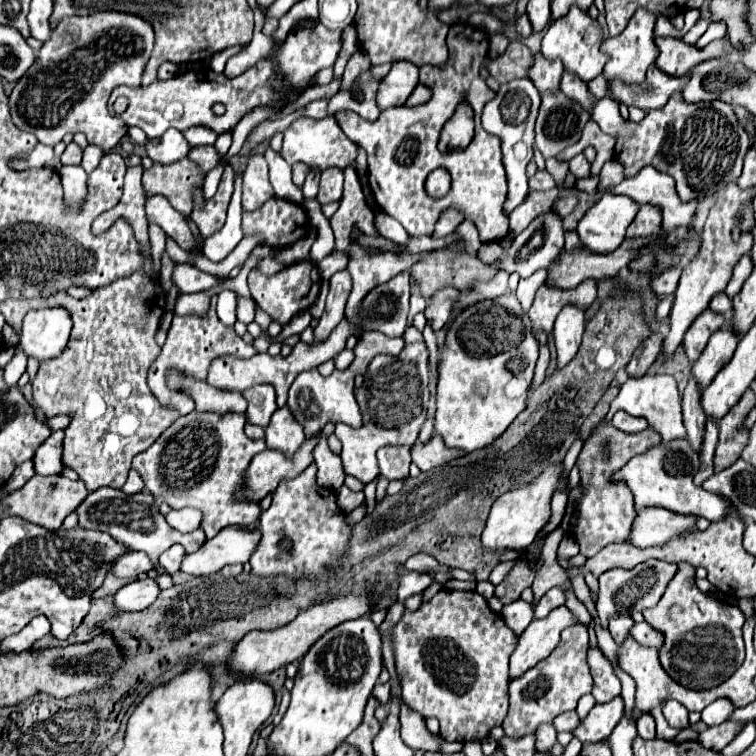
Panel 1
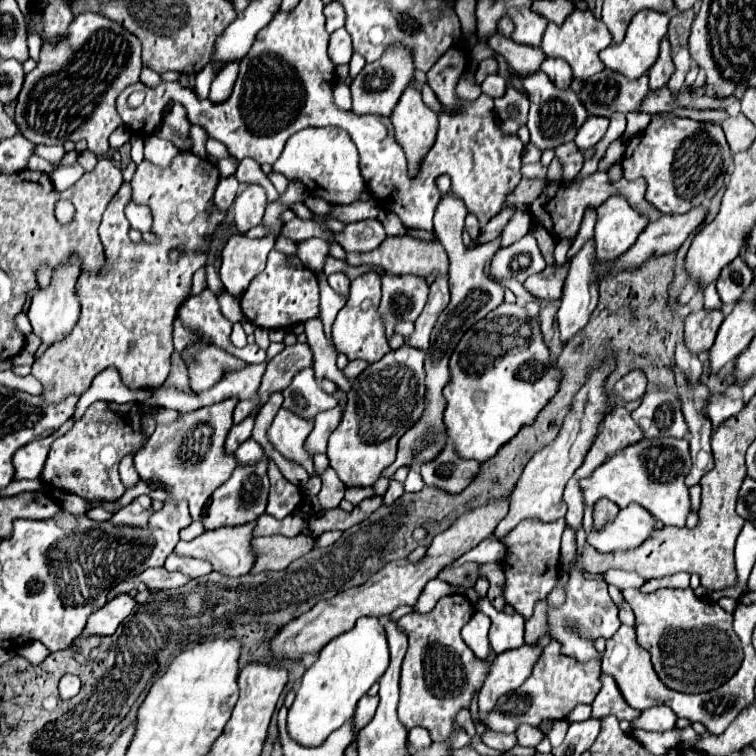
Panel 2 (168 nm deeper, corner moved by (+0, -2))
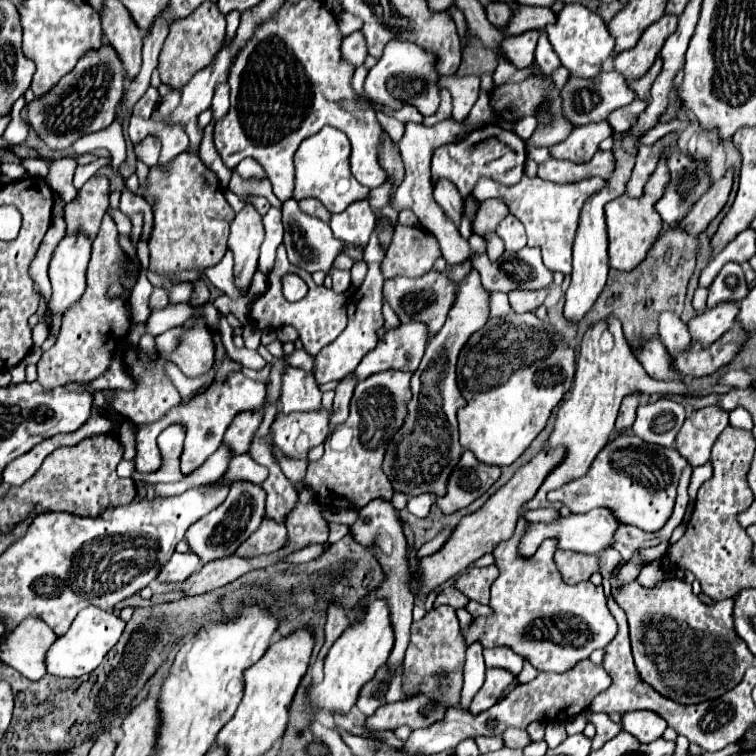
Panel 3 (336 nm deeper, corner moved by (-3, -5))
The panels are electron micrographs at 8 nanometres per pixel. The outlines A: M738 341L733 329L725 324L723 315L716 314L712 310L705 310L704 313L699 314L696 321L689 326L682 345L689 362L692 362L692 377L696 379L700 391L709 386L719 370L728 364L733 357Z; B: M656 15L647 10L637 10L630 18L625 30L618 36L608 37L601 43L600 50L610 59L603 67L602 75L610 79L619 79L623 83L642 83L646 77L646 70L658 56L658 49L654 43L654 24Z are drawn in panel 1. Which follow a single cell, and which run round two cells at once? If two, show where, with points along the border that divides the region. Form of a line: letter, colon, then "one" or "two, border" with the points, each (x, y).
A: two, border (724, 325), (719, 327), (709, 337), (706, 346), (694, 363)
B: one

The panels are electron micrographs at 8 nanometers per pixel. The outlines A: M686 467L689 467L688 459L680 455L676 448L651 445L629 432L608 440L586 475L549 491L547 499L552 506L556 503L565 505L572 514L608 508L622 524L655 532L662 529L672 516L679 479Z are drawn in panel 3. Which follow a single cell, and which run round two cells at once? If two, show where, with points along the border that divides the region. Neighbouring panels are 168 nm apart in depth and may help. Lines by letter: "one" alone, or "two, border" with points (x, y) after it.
A: one

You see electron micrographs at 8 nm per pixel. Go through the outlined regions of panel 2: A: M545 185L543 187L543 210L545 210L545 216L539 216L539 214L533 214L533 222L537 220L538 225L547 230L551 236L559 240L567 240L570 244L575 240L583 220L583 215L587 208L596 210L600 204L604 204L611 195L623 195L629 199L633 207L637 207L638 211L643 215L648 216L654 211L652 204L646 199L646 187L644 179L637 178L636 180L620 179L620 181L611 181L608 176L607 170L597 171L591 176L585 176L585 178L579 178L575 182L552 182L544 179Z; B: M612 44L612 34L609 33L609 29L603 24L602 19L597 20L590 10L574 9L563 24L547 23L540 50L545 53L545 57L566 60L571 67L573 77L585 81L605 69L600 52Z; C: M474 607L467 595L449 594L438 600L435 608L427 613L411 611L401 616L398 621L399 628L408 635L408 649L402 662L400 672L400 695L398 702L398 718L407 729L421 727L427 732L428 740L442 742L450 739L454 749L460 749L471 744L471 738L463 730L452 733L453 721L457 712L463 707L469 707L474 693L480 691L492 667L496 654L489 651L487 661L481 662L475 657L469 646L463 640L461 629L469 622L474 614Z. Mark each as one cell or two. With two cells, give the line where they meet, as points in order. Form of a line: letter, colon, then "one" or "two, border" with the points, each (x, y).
A: one
B: one
C: one

